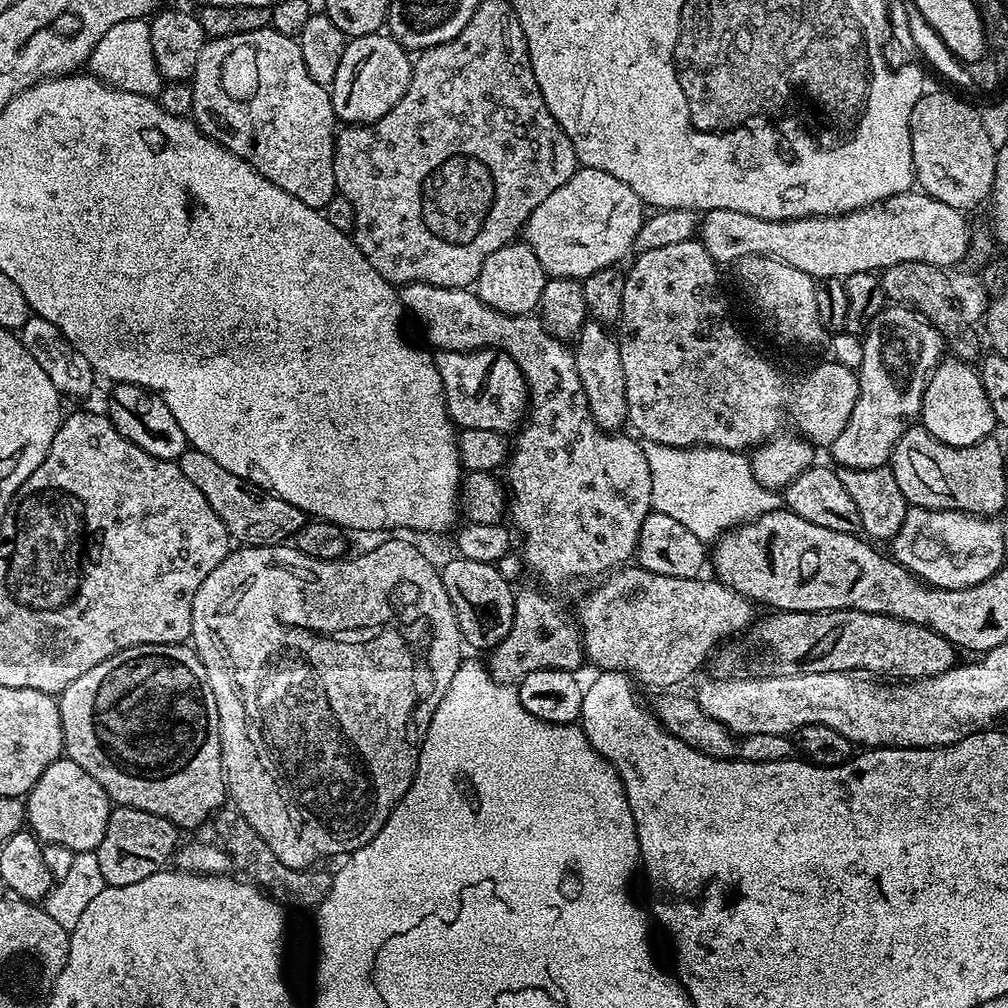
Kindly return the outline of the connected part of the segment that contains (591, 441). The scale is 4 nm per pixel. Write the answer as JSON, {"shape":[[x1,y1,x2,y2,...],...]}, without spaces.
{"shape":[[414,282,413,284,403,285,398,292,400,303,405,309,408,308,416,315,418,323,424,327,424,336,433,344,433,349,441,352,478,352,482,348,494,348,506,354,510,354,510,358,514,358,514,362,518,362,518,366,522,370,524,380,528,384,528,410,526,419,523,421,522,427,515,433,514,447,511,449,510,455,506,461,506,473,508,472,508,480,506,478,506,488,510,493,510,518,512,514,511,527,524,535,524,556,523,563,536,576,541,576,548,584,564,584,567,580,576,580,579,576,596,576,603,577,605,574,619,569,621,566,627,565,629,561,636,555,636,543,640,537,642,530,642,522,648,517,652,511,652,495,650,494,650,462,646,462,646,454,644,453,644,444,639,439,631,440,628,436,620,436,624,434,613,434,611,431,599,428,594,422,594,418,590,414,590,406,586,402,586,394,582,390,582,378,578,376,578,366,576,365,575,351,565,341,554,338,545,330,543,322,535,315,526,316,507,316,486,306,486,302,482,302,475,291,468,288,447,288,446,286,434,286,426,282]]}

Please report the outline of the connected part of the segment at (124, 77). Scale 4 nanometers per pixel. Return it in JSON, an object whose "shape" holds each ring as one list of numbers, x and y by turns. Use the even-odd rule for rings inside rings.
{"shape":[[147,19,118,22,118,26,110,26,102,38,98,38,98,46,88,56,87,71,97,79,103,80,111,88,117,88,130,94,159,97,162,77,154,62,154,54,150,50,150,23]]}

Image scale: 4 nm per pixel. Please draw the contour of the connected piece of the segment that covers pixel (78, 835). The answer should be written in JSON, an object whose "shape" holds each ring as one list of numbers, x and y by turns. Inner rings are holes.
{"shape":[[67,758,54,761,26,797,26,824,36,839,44,844,66,846,77,854,91,853,102,842,109,811,110,801,102,786,82,766]]}

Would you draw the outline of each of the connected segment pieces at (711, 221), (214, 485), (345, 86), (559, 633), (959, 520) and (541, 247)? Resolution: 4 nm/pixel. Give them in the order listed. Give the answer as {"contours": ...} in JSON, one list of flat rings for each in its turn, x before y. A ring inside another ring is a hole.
{"contours":[[[909,190,891,196,889,200,881,200,879,204,872,204,868,208,860,208,857,212,844,212,840,216,807,216,801,220,767,220,766,218,754,218,750,214,741,214,739,210,722,210,715,208,710,210,700,221,698,229,698,239,702,246,706,246,706,250,710,254,710,258,716,261,717,265,725,266,724,264,735,265,737,262,744,260,747,256,770,256,773,260,781,260,790,266,794,266,798,270,802,270,806,274,810,274,813,280,819,282,826,278,843,278,850,274,858,274,859,272,874,272,879,273,885,268,894,266,898,262,926,262,933,264,945,270,951,269,951,264,956,264,961,259,967,257,969,247,972,243,972,232,968,224,964,221,965,213,961,209,954,206,946,206,946,202,938,202,932,196,927,196,923,190]],[[189,447,187,452,182,453,178,463,182,474,186,474,186,478,198,486,202,498,210,502,210,510,222,518,222,526,226,526,229,537,237,545,257,548,284,544,287,536,288,539,295,537,296,531,306,522,305,514,298,510,298,506,290,506,290,502,278,498,271,490,257,488,248,480,238,478,238,474,230,474,230,470,218,466,218,462,202,454,202,450]],[[387,33,362,35,345,43,342,62,330,85,332,109,345,125,373,124,401,100,412,77,413,61,408,50]],[[536,588,519,589,516,596,516,609,514,610,514,622,510,626,510,634,497,648,491,649,487,653,486,667,492,673,492,677,500,684,515,685,526,674,534,670,566,670,571,672,579,669,579,664,585,663,584,642,580,638,580,629,577,621,568,617,568,612,552,596,547,596,544,592,539,592]],[[909,507,902,530,890,542,893,560,933,588,969,588,1005,567,1004,528,996,518]],[[580,166,567,182,546,198,546,202,542,202,542,206,532,211,526,225,526,243,538,254,538,260,549,277,568,276,572,280,583,281,585,276,594,274,594,270,619,265,619,260,628,251,633,251,645,219,644,201,634,194,634,190,630,190,630,186,626,186,626,182,614,178,614,174,606,174,606,170]]]}

